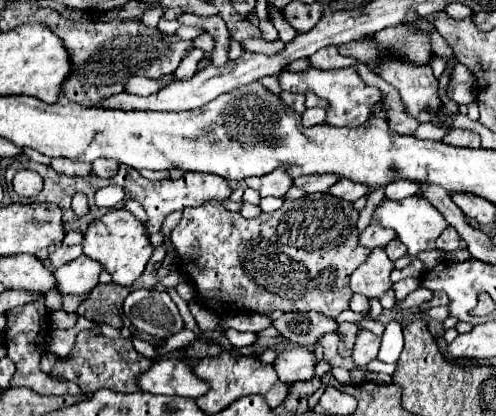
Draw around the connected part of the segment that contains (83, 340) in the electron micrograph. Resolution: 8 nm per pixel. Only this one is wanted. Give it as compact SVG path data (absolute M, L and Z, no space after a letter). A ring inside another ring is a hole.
M81 330L75 338L73 350L67 358L59 358L49 372L49 376L57 380L75 382L85 394L93 394L101 388L109 388L113 392L137 392L137 376L147 372L151 368L151 360L141 356L135 348L131 338L105 338L101 334L95 334L93 330Z

